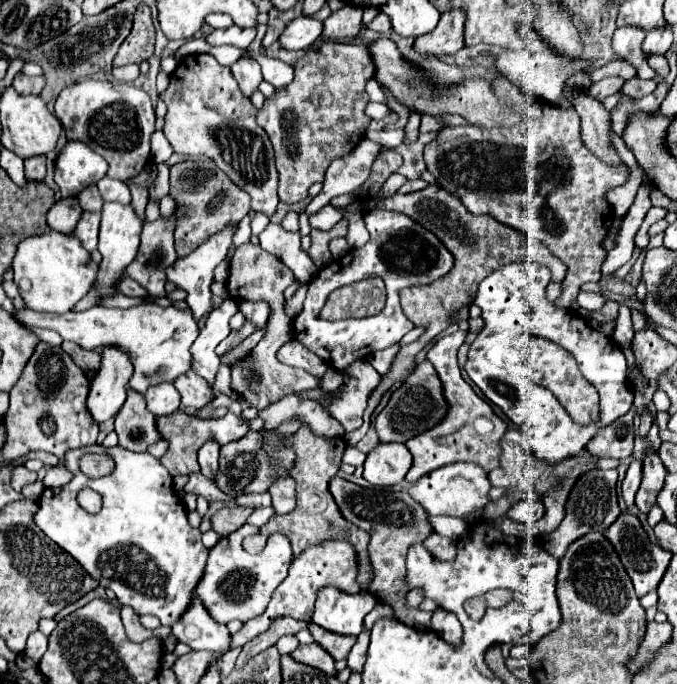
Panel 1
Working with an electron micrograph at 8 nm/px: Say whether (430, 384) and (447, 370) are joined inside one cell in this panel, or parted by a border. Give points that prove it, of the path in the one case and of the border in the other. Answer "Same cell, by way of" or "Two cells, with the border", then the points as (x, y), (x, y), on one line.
Two cells, with the border (439, 423), (442, 421), (442, 418), (445, 418), (449, 406), (446, 398), (444, 398), (442, 381), (434, 365), (427, 359)

